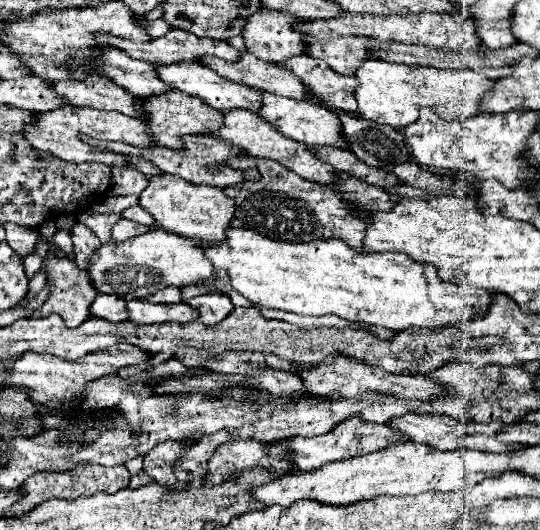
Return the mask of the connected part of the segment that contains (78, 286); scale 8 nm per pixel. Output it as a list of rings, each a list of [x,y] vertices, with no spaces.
[[[49,254],[49,256],[45,258],[45,268],[47,268],[47,274],[49,274],[47,284],[49,284],[53,290],[51,290],[51,296],[47,298],[47,302],[41,306],[41,310],[37,310],[37,312],[33,314],[33,318],[59,314],[69,328],[77,328],[79,324],[83,324],[83,322],[91,316],[89,308],[91,308],[91,304],[93,304],[93,300],[95,300],[95,296],[97,296],[97,290],[95,290],[95,286],[91,284],[89,274],[87,274],[85,270],[77,268],[77,264],[71,262],[69,258],[57,258],[57,256],[53,256],[53,254]]]

